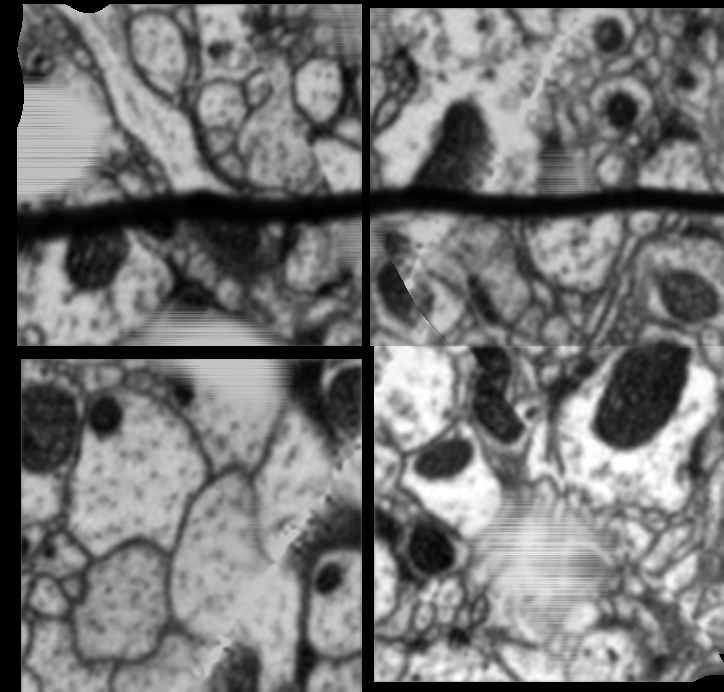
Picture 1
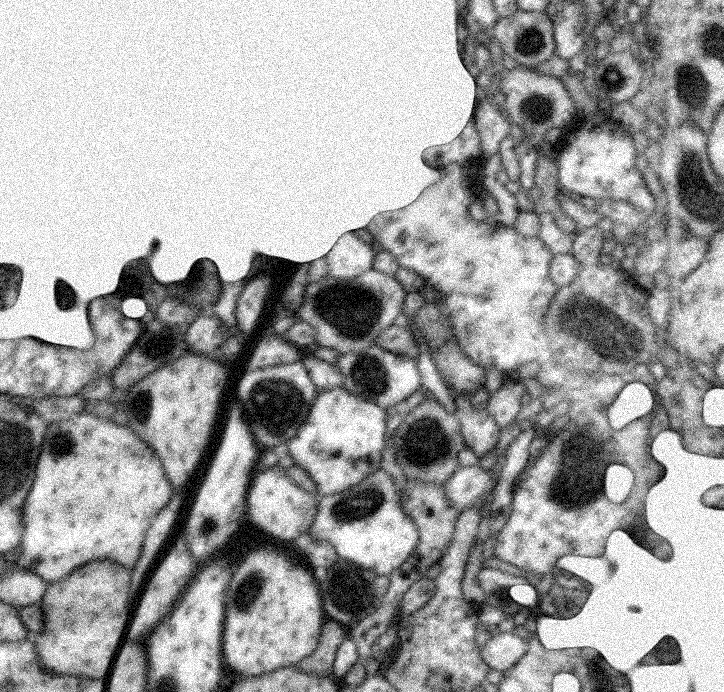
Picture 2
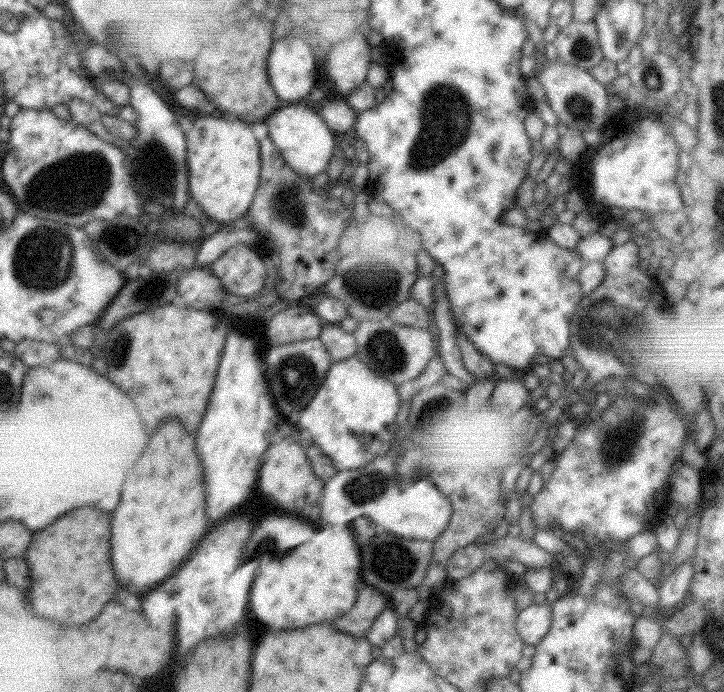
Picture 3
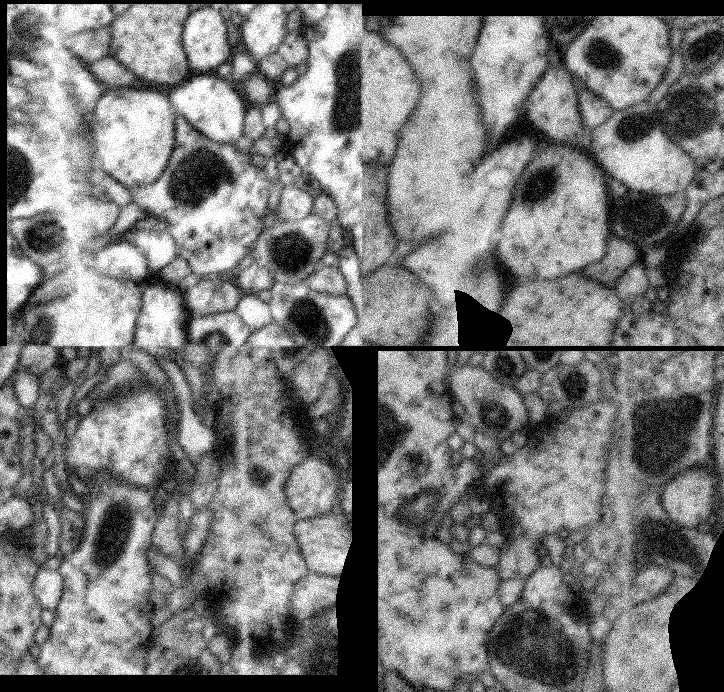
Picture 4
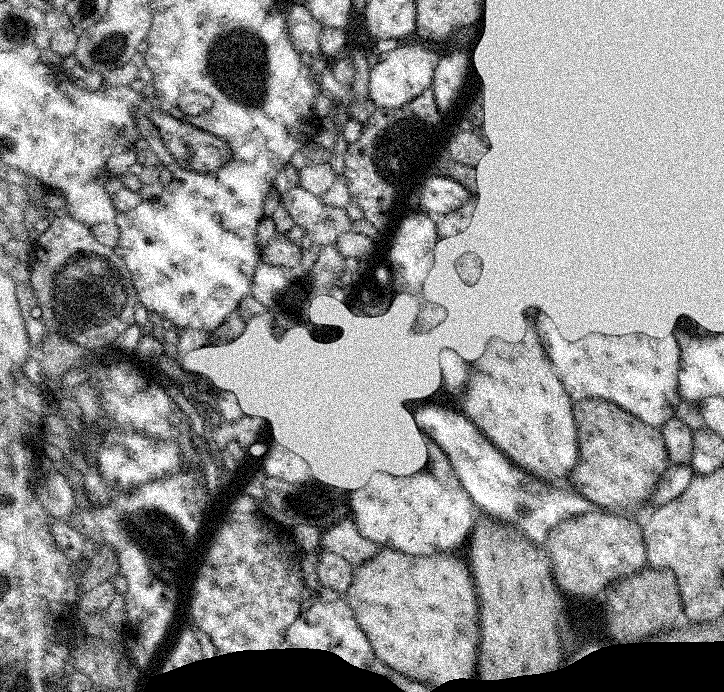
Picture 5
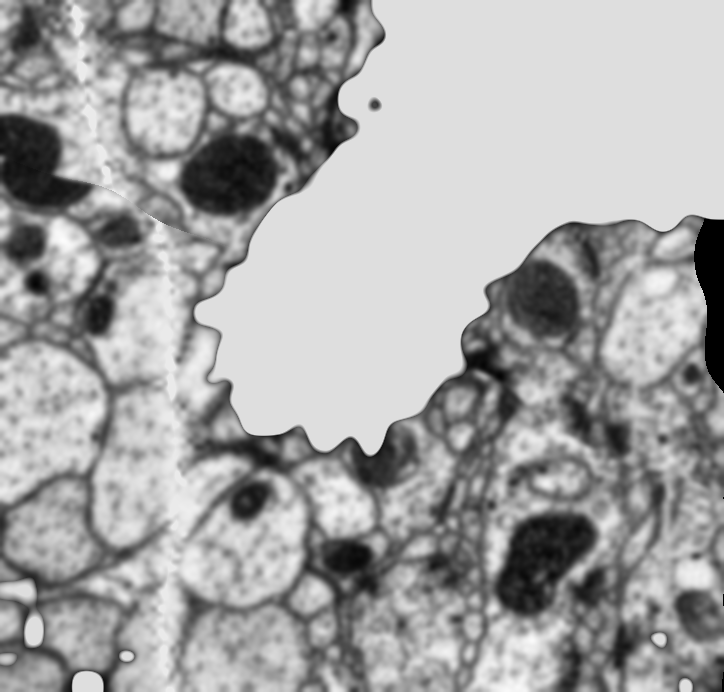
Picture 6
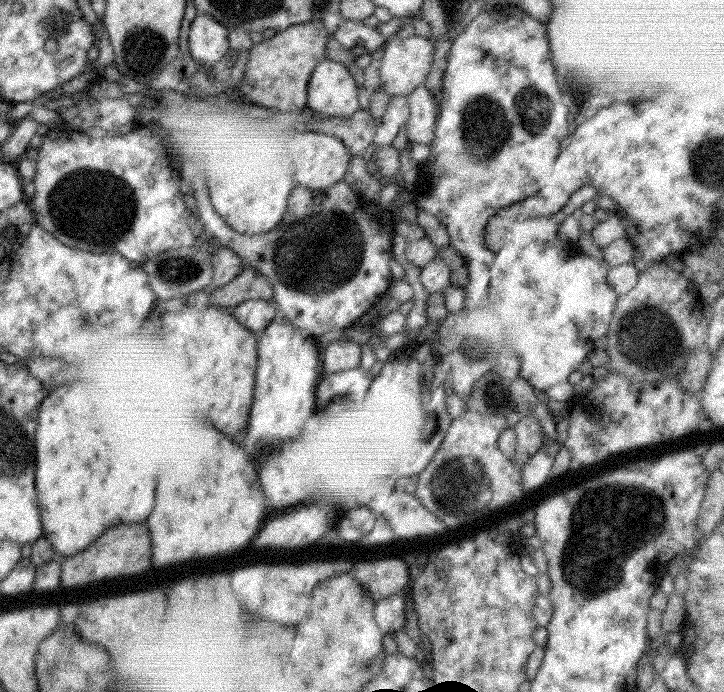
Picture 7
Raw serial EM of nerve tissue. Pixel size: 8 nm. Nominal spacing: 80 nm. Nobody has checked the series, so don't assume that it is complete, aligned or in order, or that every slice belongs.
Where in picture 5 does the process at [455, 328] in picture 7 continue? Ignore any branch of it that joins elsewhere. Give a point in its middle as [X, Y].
[280, 251]

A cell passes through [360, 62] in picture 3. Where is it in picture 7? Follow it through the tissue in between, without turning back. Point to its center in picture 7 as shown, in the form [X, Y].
[406, 62]

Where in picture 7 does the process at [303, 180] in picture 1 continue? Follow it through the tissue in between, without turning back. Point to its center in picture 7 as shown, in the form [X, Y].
[277, 71]

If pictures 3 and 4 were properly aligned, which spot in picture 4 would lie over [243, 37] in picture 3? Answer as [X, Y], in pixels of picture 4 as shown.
[153, 11]

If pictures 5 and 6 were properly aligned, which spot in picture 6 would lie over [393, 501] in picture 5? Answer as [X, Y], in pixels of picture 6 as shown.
[261, 557]

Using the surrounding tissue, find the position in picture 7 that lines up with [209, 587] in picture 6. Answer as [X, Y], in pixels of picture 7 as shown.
[257, 605]

